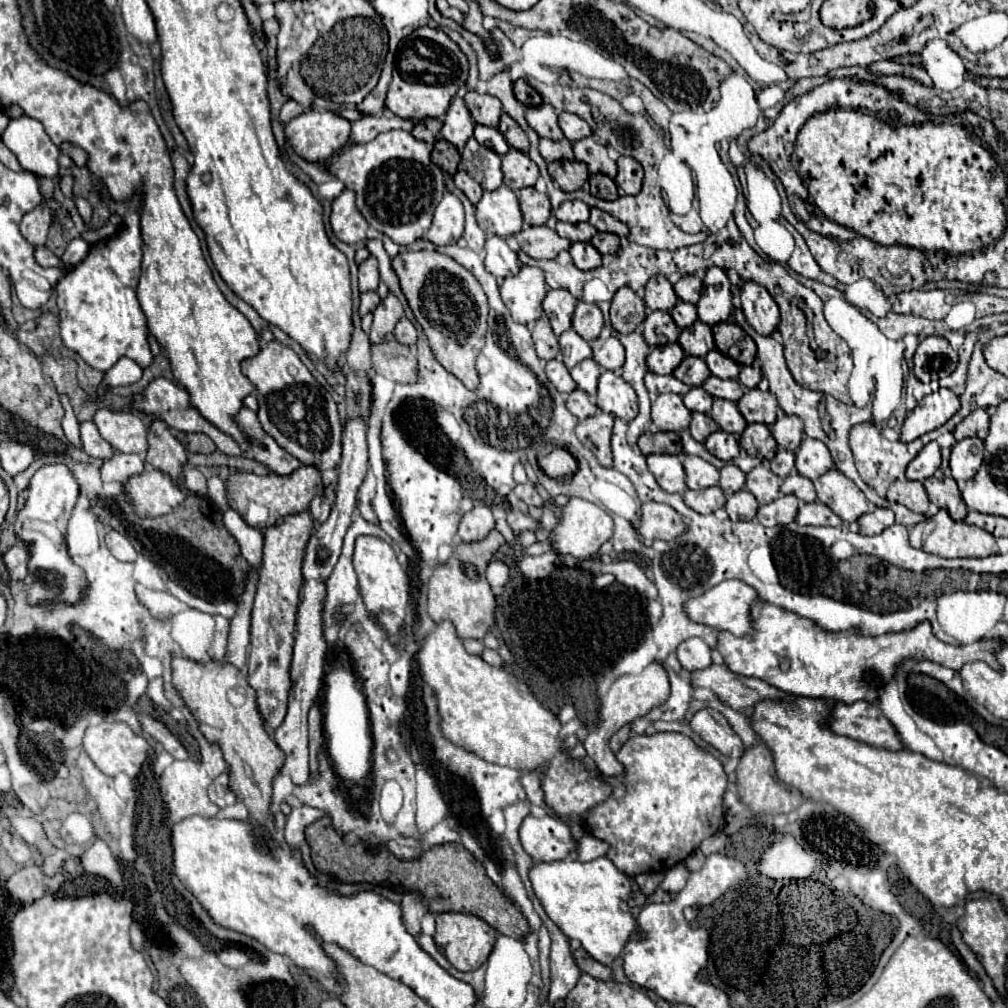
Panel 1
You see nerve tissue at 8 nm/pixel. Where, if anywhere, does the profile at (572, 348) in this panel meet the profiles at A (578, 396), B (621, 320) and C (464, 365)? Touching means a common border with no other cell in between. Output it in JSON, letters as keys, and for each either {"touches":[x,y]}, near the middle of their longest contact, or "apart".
{"A":"apart","B":"apart","C":"apart"}

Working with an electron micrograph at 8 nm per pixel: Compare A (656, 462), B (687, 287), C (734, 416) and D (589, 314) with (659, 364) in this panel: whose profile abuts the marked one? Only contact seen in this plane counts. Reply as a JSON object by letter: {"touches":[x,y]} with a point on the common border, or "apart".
{"A":"apart","B":"apart","C":"apart","D":"apart"}

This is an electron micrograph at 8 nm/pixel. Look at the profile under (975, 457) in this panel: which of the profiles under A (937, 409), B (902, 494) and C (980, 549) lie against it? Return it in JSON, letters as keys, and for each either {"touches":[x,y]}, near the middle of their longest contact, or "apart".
{"A":"apart","B":"apart","C":"apart"}

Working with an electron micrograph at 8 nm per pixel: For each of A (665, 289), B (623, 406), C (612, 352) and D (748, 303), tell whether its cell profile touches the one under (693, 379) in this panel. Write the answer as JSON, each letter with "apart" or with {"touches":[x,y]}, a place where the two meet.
{"A":"apart","B":"apart","C":"apart","D":"apart"}

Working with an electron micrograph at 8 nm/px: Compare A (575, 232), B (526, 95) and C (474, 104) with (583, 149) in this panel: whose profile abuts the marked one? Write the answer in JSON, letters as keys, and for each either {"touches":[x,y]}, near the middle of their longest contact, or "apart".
{"A":"apart","B":"apart","C":"apart"}

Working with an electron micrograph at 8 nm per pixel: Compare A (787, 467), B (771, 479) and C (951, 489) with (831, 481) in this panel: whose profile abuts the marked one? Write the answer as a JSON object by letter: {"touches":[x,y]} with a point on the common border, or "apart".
{"A":"apart","B":"apart","C":"apart"}

